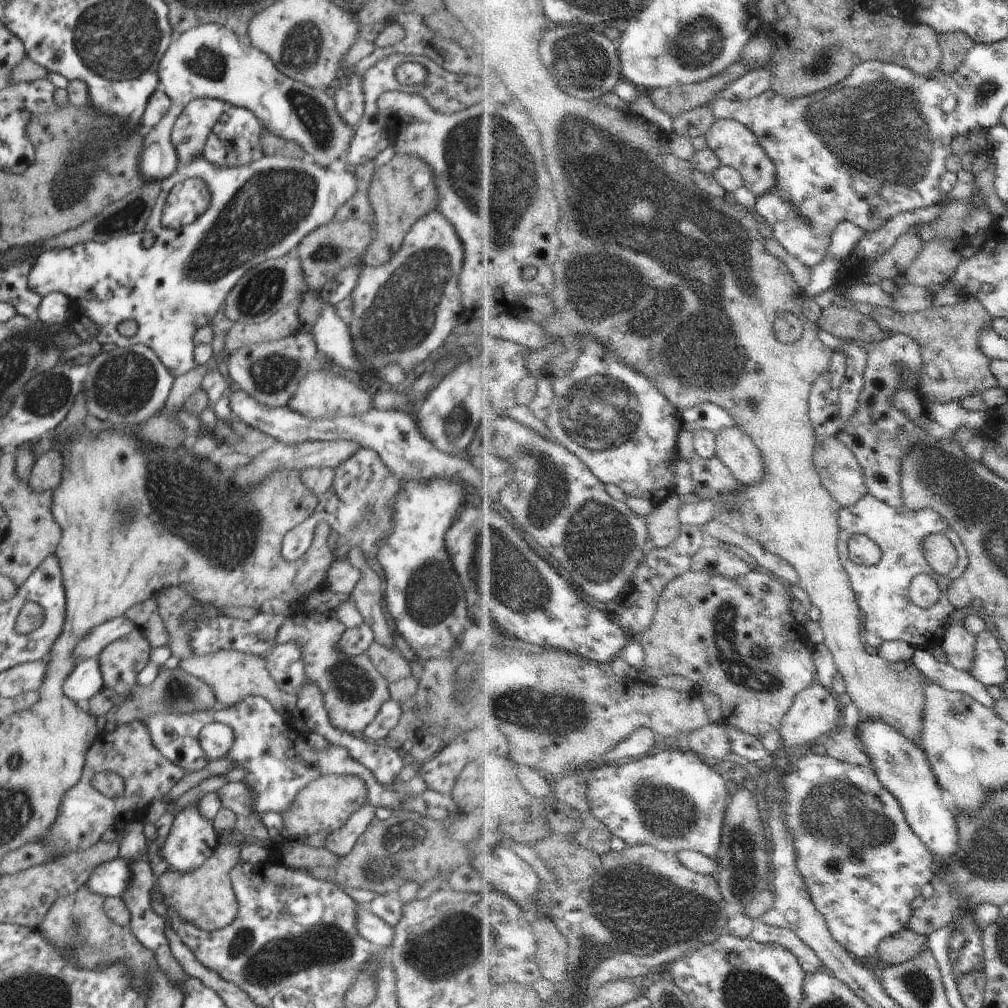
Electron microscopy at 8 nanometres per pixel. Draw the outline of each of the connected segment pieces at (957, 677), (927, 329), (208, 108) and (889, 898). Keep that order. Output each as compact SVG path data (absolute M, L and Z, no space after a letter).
M916 649L913 659L916 666L924 671L928 680L937 682L946 690L960 691L987 707L993 708L994 705L998 704L986 691L985 684L982 684L970 673L955 669L948 662L938 662L932 651Z
M974 296L958 305L930 306L922 312L906 314L898 311L894 334L913 336L923 348L924 368L922 374L923 393L928 402L946 404L960 401L967 396L981 394L997 386L996 377L990 372L992 362L978 346L979 330L992 327L993 318Z
M196 99L182 109L171 130L178 162L188 163L203 154L211 130L227 109L226 103L218 99Z
M808 754L791 761L789 770L786 772L787 803L783 806L787 811L787 823L795 834L795 847L798 850L799 869L802 871L816 906L826 916L836 940L845 946L860 961L880 958L880 947L887 938L895 937L900 931L908 928L909 922L915 912L912 908L914 900L923 896L926 886L934 876L934 858L931 850L924 844L924 839L914 830L908 820L903 803L887 786L884 786L879 774L873 768L857 765L833 757L832 755Z

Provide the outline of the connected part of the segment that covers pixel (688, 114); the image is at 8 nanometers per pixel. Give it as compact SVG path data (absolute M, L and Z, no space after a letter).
M708 103L697 106L695 109L684 111L675 118L674 133L688 139L698 138L708 134L718 120L715 110Z

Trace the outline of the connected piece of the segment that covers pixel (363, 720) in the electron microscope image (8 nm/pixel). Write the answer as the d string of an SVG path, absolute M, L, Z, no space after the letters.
M301 613L288 615L278 627L277 642L296 641L303 650L305 675L307 680L316 683L323 692L323 703L330 722L340 730L354 734L362 732L380 707L390 699L389 682L374 668L366 653L347 657L337 652L336 645L345 631L345 626L336 618L324 613Z

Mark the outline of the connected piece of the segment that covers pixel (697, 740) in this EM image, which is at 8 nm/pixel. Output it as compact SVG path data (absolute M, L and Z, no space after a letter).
M712 723L696 729L689 738L688 747L701 757L725 760L732 754L732 742L723 723Z

